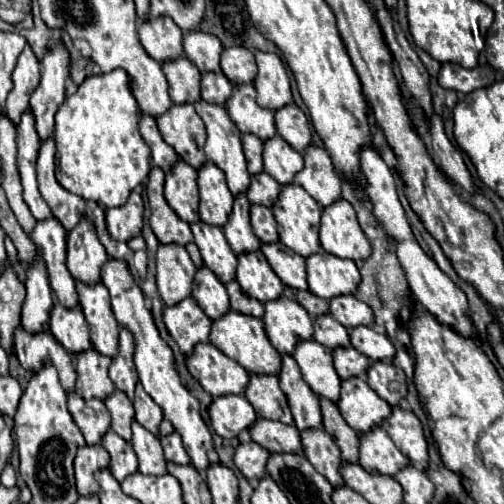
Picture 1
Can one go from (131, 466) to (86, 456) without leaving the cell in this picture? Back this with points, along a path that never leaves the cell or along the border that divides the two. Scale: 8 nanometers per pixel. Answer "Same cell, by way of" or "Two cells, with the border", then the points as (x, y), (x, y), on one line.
Two cells, with the border (101, 444), (110, 455), (111, 462), (109, 468)

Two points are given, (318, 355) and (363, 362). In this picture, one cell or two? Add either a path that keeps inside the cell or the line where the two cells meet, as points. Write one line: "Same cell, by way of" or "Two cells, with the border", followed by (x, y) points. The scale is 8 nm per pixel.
Two cells, with the border (332, 350), (333, 365), (335, 366), (335, 369), (337, 370), (337, 373), (339, 374), (339, 377), (342, 380)

